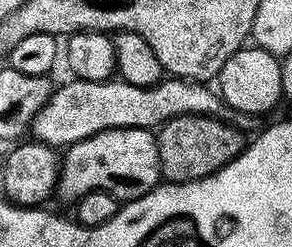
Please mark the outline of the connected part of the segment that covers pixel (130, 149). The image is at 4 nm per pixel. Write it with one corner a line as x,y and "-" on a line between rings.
113,128
105,132
97,132
85,140
75,142
66,147
61,154
59,167
58,197
78,200
84,198
89,192
100,190
120,200
140,198
160,185
159,173
159,139
151,130
141,128

